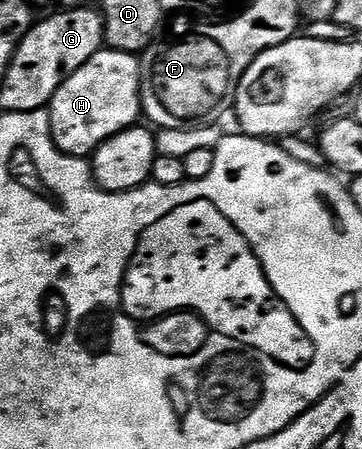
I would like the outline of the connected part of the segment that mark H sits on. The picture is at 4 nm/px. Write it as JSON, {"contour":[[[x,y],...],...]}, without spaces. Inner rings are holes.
{"contour":[[[101,48],[97,54],[90,56],[74,76],[70,76],[54,92],[51,102],[46,109],[52,125],[52,139],[61,152],[73,154],[76,158],[88,158],[107,138],[113,138],[115,134],[121,134],[137,125],[142,118],[140,105],[140,88],[142,85],[142,62],[137,55],[127,54],[121,50]]]}

